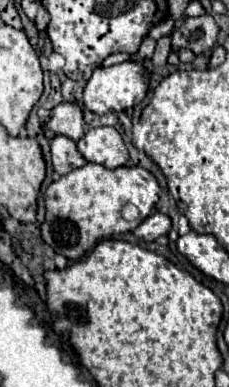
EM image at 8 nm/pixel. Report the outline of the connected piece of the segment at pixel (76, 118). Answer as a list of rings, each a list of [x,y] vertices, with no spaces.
[[[60,103],[50,111],[50,119],[44,125],[44,135],[48,139],[64,135],[78,141],[84,135],[84,129],[86,123],[82,119],[82,109],[76,103]]]

